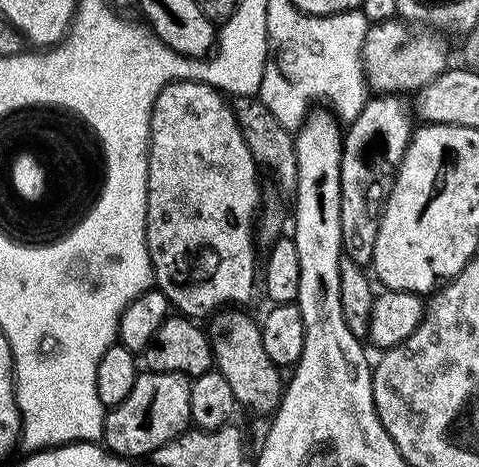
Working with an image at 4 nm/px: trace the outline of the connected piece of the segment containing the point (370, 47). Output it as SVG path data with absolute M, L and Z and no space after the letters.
M403 20L368 25L362 52L363 72L368 87L376 95L403 96L406 95L406 90L417 92L422 86L429 84L448 69L447 42L443 39L446 37L439 32L418 34L417 31L410 30L407 26L410 25Z

